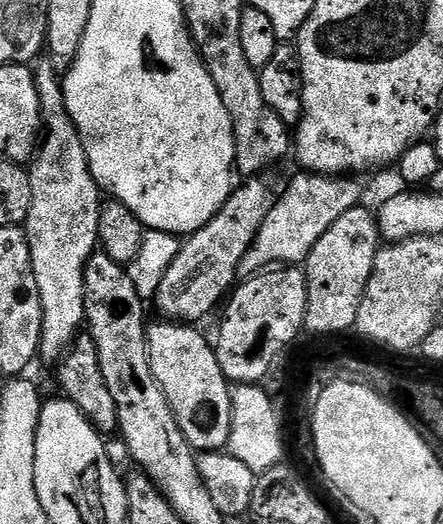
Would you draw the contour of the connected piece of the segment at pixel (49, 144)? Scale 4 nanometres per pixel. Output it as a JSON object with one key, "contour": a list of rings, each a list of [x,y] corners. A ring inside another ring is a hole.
{"contour":[[[47,59],[41,60],[34,72],[44,127],[36,156],[28,169],[32,198],[26,232],[32,252],[34,283],[38,283],[44,316],[39,356],[56,363],[71,349],[72,342],[86,325],[84,276],[86,263],[97,252],[100,240],[98,215],[102,190],[90,171],[86,147],[82,147],[78,127],[74,127],[70,111],[66,111],[61,74],[54,71]]]}

